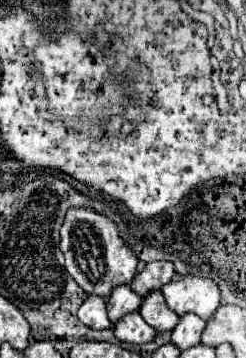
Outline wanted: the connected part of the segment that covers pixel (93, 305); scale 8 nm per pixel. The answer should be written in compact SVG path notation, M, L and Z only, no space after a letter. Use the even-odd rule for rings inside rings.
M88 296L78 310L78 318L84 326L94 330L110 328L110 320L106 316L106 304L100 296Z

